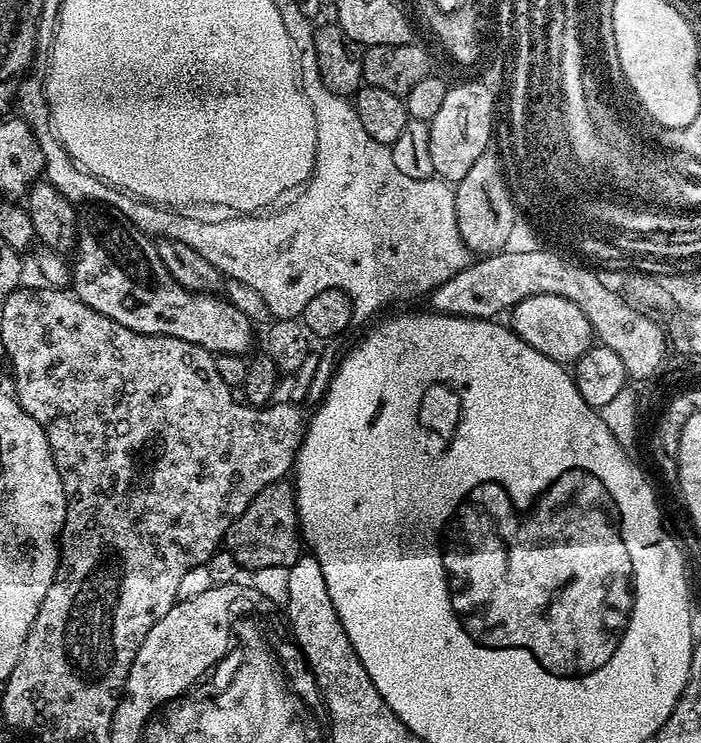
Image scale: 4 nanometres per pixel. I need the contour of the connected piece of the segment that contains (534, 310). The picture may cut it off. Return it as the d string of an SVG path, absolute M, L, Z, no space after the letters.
M534 294L518 302L510 310L510 327L534 350L546 354L554 362L568 366L582 358L586 350L593 347L592 327L582 310L558 294Z

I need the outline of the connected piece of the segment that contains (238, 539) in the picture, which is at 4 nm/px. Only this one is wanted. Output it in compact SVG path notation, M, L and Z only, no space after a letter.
M287 479L275 480L266 486L242 510L242 514L224 535L223 543L239 562L241 569L276 568L287 570L302 554L300 519L296 513L296 490Z

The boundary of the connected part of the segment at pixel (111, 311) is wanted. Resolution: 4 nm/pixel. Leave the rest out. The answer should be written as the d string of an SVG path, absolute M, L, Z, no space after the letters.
M88 206L78 220L78 231L74 255L71 257L71 291L86 306L98 310L98 314L106 314L114 322L122 322L130 330L138 334L151 336L169 336L182 338L182 342L194 342L194 346L202 346L202 350L216 356L239 356L244 352L251 353L252 330L254 323L246 314L225 299L223 295L211 292L191 292L186 290L166 270L162 258L158 258L158 250L153 237L138 230L138 226L126 219L123 214L113 208Z

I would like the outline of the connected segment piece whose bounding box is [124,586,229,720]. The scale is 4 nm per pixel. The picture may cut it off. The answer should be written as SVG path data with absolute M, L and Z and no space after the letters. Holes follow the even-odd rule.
M213 586L195 598L177 600L173 608L146 634L146 642L138 650L130 666L128 681L124 689L128 691L128 704L144 700L144 716L152 719L165 706L181 699L208 671L228 653L222 642L222 602L229 589ZM188 688L188 689L187 689Z

